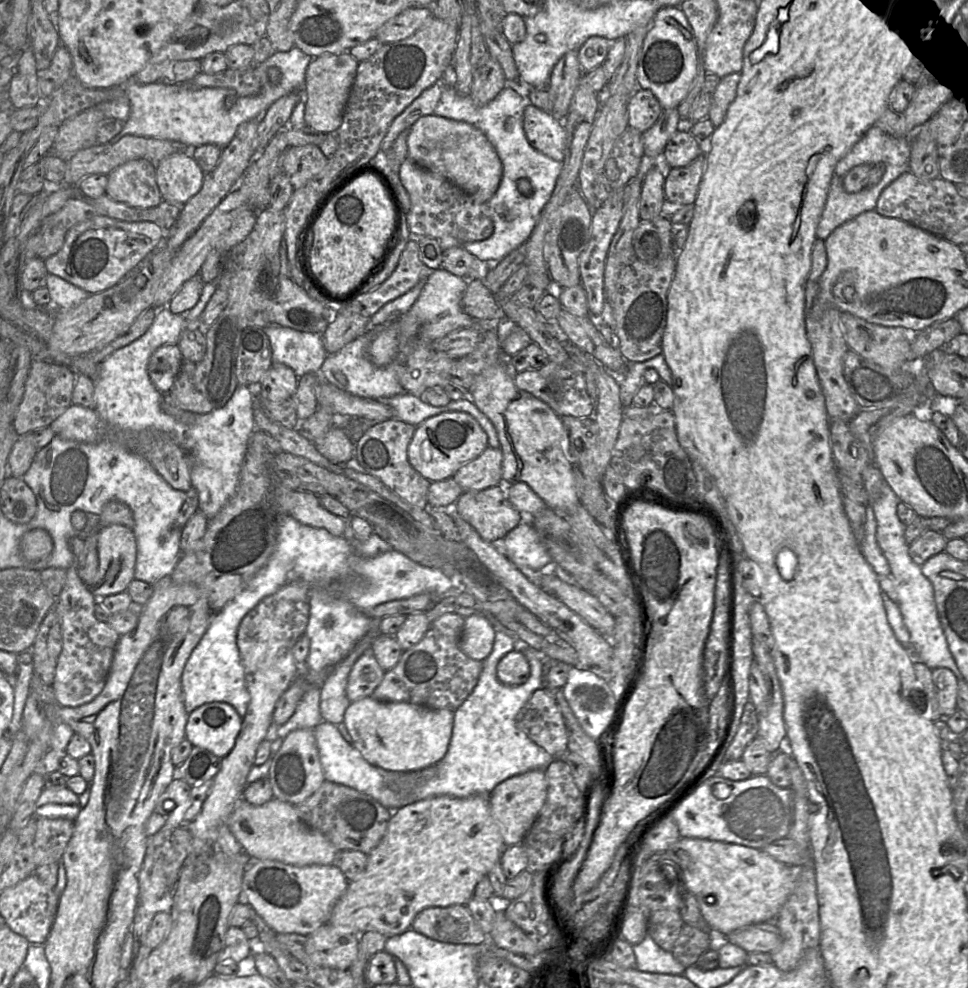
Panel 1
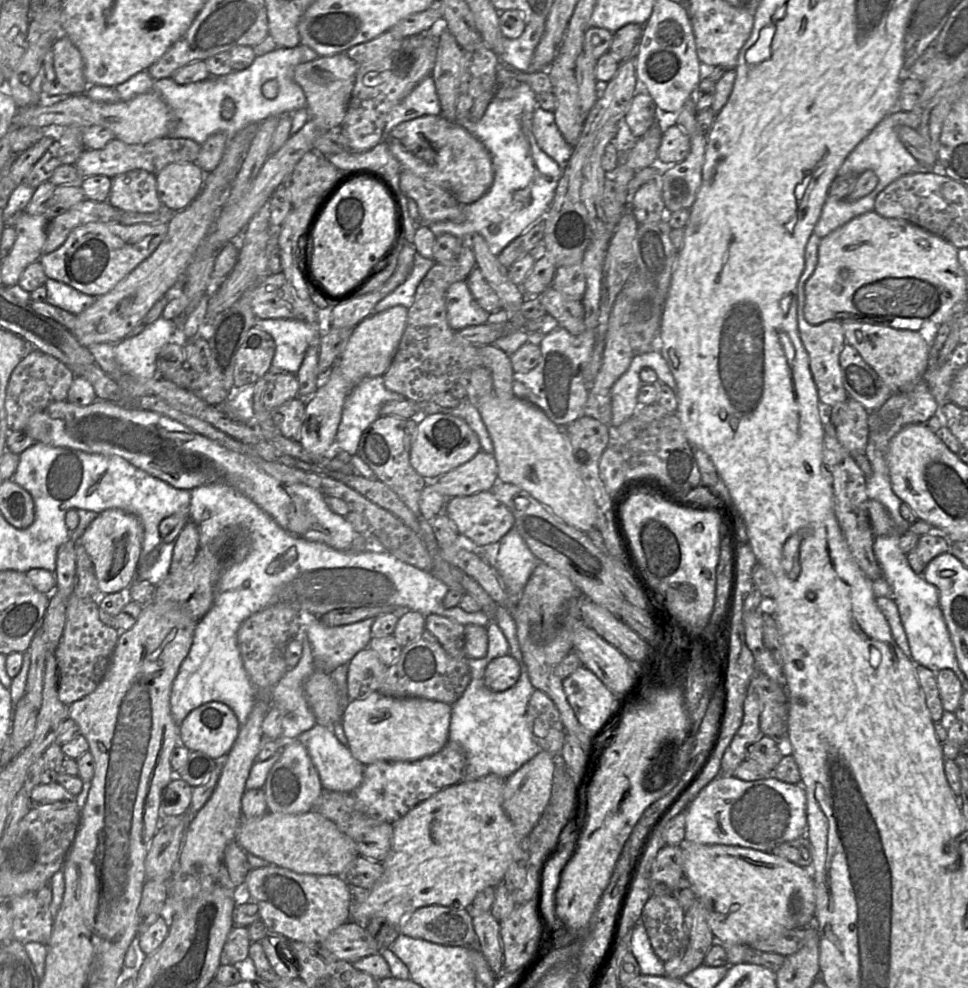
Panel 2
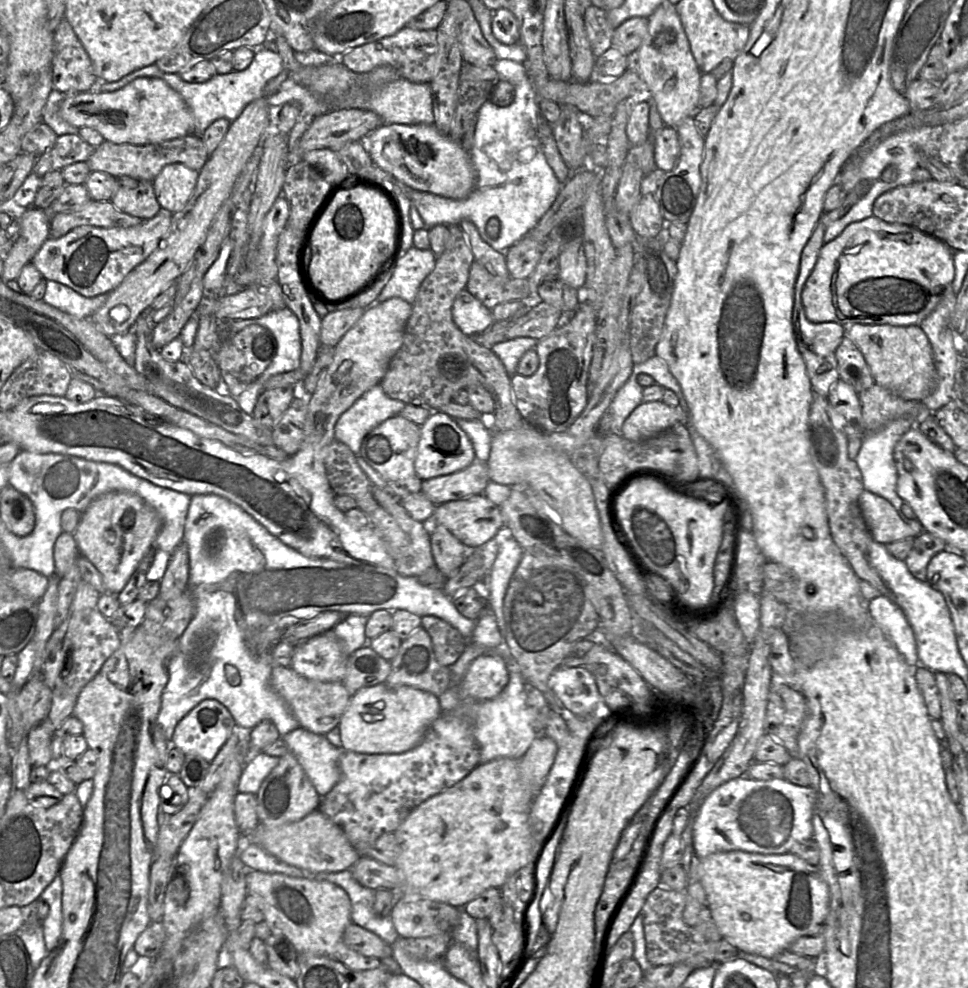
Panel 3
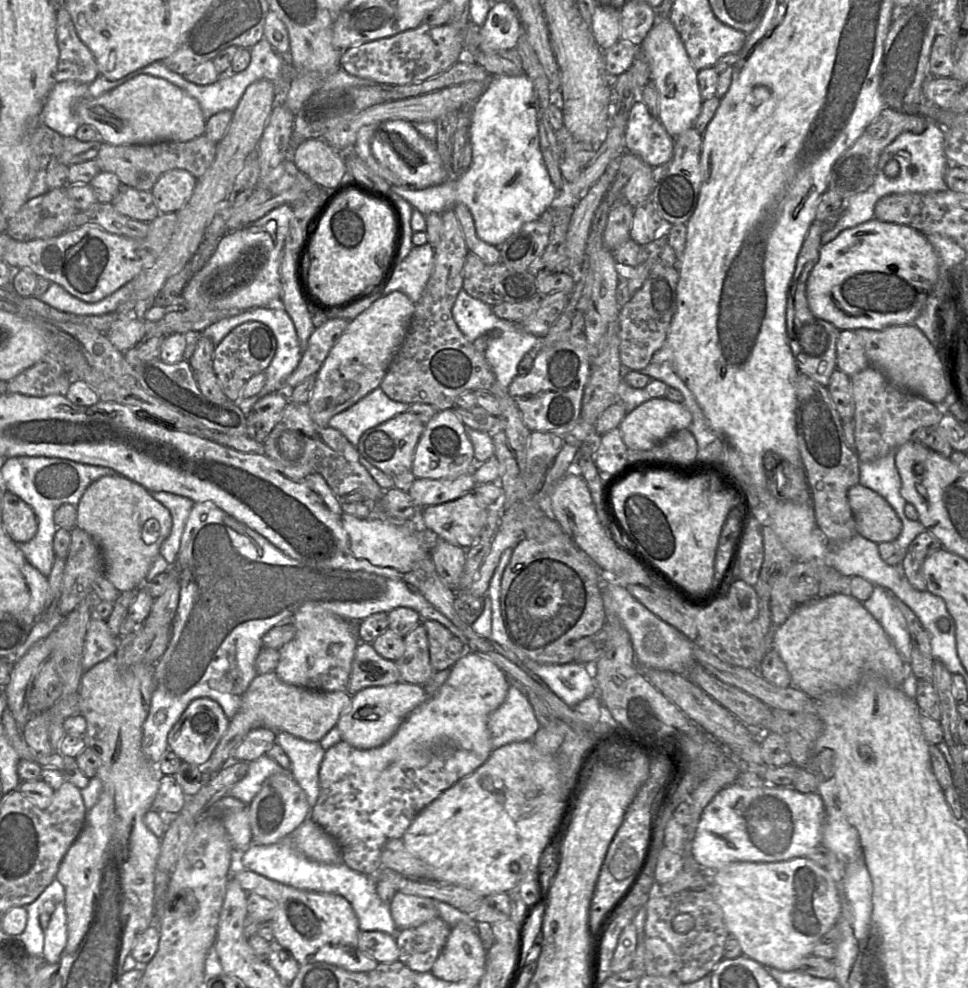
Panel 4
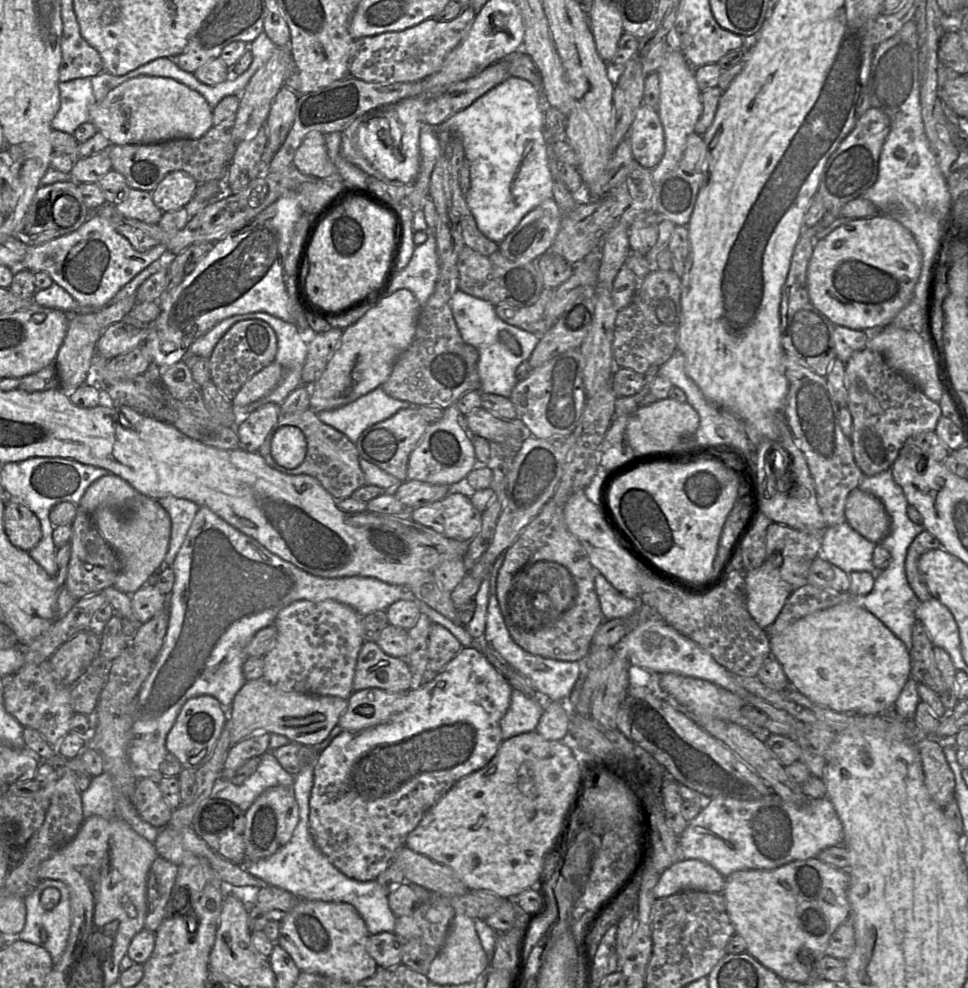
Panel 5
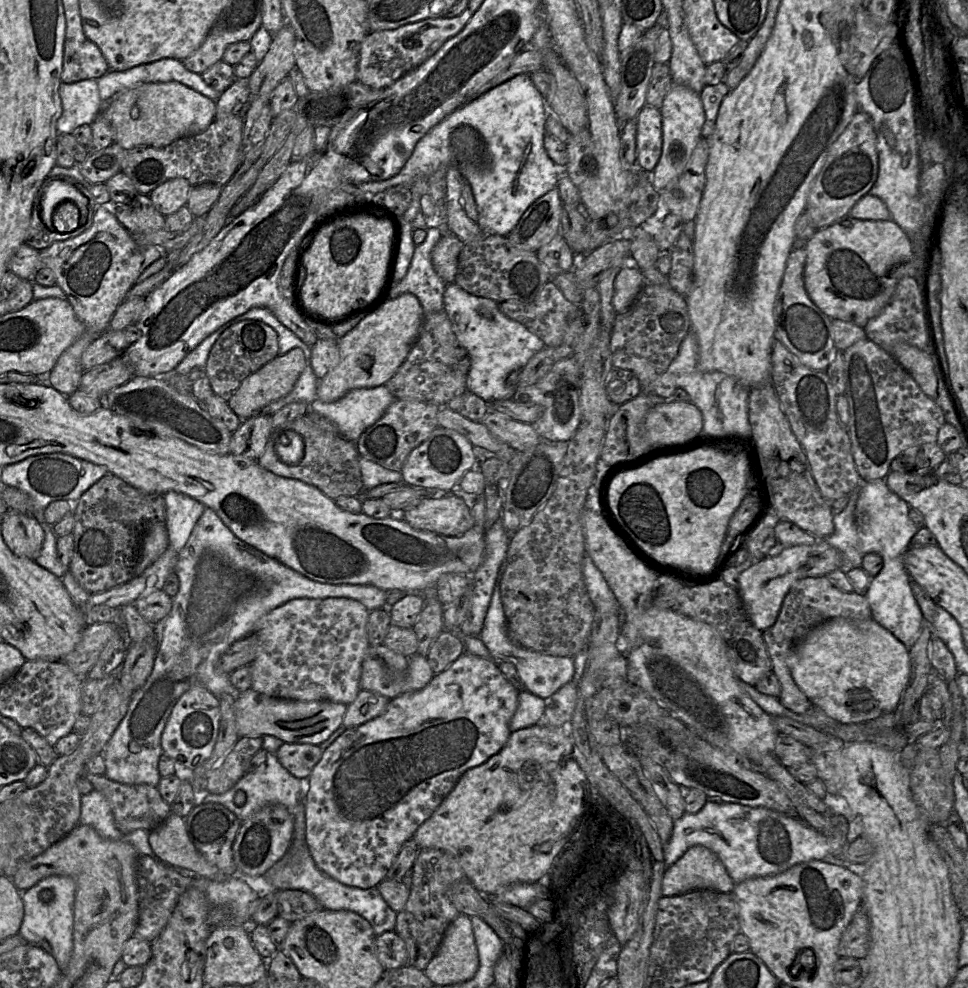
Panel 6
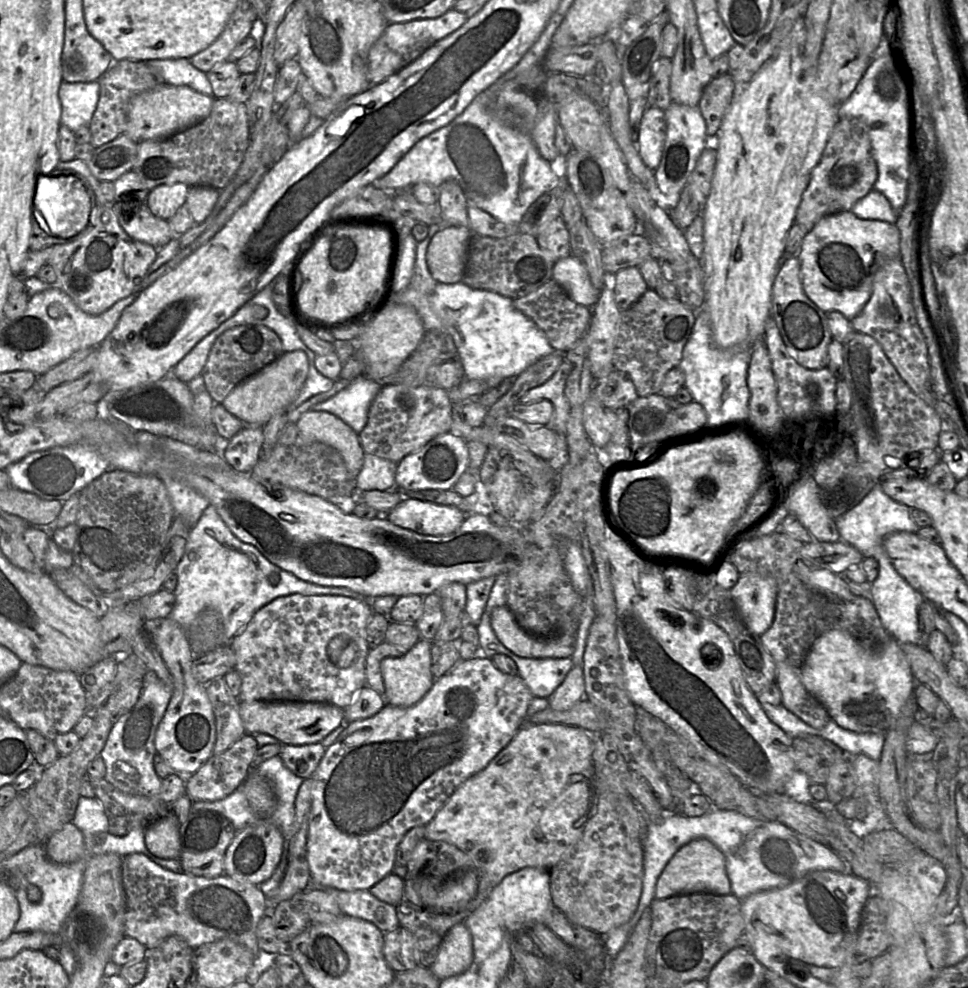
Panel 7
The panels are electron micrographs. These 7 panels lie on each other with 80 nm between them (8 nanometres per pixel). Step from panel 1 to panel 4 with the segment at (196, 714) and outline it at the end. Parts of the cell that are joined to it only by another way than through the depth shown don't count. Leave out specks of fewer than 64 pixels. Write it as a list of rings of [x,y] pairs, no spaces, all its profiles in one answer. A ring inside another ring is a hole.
[[[204,697],[193,700],[168,734],[168,747],[183,762],[206,766],[212,753],[229,727],[230,719],[213,699]]]

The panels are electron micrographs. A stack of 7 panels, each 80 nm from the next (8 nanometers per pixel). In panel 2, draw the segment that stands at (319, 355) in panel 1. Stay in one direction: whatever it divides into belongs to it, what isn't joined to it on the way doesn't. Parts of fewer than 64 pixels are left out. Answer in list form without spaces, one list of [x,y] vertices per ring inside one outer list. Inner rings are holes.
[[[259,319],[255,326],[268,333],[275,343],[270,370],[296,375],[307,348],[316,337],[316,324],[295,319]]]

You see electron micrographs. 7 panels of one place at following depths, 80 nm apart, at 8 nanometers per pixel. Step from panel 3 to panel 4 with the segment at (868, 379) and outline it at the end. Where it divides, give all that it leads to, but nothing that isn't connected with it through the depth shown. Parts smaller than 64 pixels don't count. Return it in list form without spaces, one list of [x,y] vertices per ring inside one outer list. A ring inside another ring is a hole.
[[[841,330],[837,344],[837,368],[852,375],[870,366],[861,338],[852,330]]]

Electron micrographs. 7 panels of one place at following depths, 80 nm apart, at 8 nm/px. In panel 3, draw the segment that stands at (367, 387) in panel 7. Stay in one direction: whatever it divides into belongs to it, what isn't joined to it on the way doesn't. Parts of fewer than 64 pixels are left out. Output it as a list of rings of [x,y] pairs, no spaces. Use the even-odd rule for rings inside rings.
[[[377,384],[358,398],[354,404],[337,420],[334,428],[335,440],[347,445],[358,455],[364,436],[386,419],[397,416],[405,407],[405,403],[388,397],[381,384]]]

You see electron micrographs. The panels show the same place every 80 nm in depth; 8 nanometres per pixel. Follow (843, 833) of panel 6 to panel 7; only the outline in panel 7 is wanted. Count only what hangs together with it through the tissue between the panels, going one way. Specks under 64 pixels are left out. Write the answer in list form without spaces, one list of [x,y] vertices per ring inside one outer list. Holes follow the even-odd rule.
[[[713,806],[709,812],[698,817],[689,817],[682,812],[675,812],[657,822],[648,824],[647,832],[642,842],[643,887],[638,908],[628,923],[602,935],[605,953],[614,958],[622,950],[641,915],[655,899],[656,884],[667,863],[680,847],[696,838],[706,838],[722,851],[726,861],[726,872],[731,884],[731,894],[740,900],[760,891],[784,887],[811,871],[829,870],[844,874],[844,862],[836,852],[782,823],[757,820],[735,811],[716,809]]]

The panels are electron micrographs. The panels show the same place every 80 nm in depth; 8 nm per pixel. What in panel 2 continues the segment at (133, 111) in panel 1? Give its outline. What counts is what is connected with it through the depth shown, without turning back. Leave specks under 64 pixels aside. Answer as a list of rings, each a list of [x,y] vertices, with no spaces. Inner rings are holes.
[[[300,44],[294,48],[278,47],[262,56],[256,56],[253,63],[246,69],[241,71],[232,71],[227,75],[213,77],[200,82],[189,84],[177,84],[172,78],[154,79],[147,71],[141,71],[125,82],[119,84],[114,89],[119,94],[121,101],[129,101],[140,94],[148,92],[157,93],[168,105],[173,116],[173,131],[166,137],[170,138],[187,138],[194,140],[202,145],[207,138],[217,132],[224,133],[228,140],[233,137],[237,132],[252,123],[261,123],[271,116],[282,116],[284,114],[292,114],[293,112],[307,108],[307,101],[304,91],[293,78],[294,69],[297,65],[310,62],[319,57],[319,55],[310,47]],[[274,79],[278,82],[279,91],[275,98],[268,99],[262,94],[262,85]],[[225,98],[231,98],[235,104],[235,112],[230,119],[224,119],[221,114],[222,102]]]

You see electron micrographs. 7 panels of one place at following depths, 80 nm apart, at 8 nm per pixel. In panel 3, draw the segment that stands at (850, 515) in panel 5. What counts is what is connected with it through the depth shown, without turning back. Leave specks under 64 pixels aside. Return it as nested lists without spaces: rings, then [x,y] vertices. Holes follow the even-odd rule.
[[[864,490],[859,496],[859,506],[874,541],[888,544],[918,536],[909,525],[903,522],[887,499]]]

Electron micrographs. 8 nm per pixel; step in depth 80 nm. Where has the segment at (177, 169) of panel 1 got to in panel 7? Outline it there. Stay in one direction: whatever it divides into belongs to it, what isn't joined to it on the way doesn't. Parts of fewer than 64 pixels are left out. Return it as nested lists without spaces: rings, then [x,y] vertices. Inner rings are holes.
[[[183,183],[159,185],[148,192],[146,204],[153,215],[169,220],[185,205],[188,189]]]

